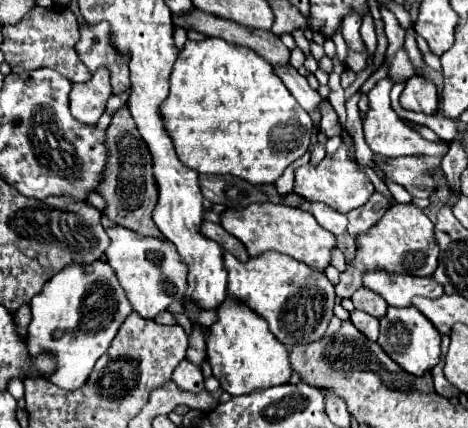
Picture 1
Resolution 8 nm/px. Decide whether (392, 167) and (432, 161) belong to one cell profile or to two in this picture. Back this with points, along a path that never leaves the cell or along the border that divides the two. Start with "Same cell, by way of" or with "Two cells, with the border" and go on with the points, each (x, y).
Same cell, by way of (412, 164)

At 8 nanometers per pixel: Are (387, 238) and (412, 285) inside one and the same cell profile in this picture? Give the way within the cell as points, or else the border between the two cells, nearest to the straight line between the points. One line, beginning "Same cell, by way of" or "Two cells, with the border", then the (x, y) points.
Two cells, with the border (363, 285), (364, 274), (375, 271), (384, 271), (387, 272), (389, 275), (396, 276), (433, 276)

